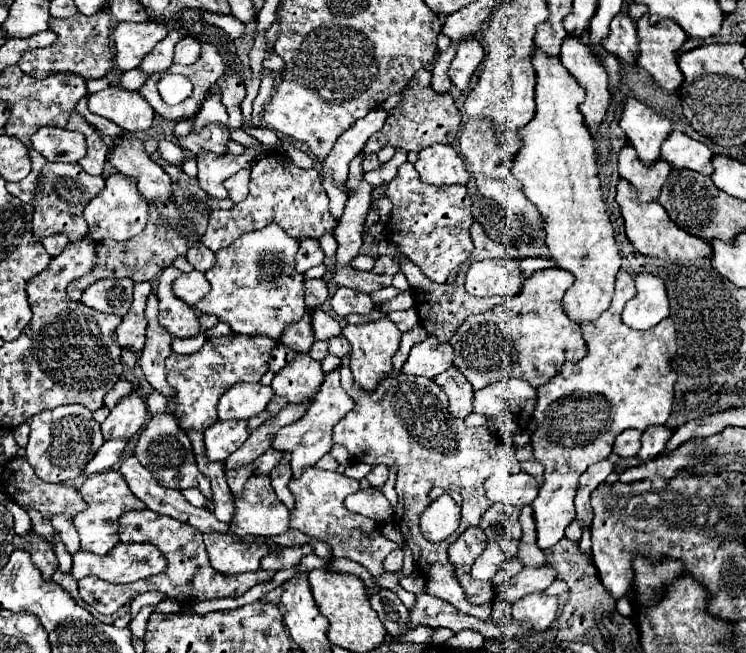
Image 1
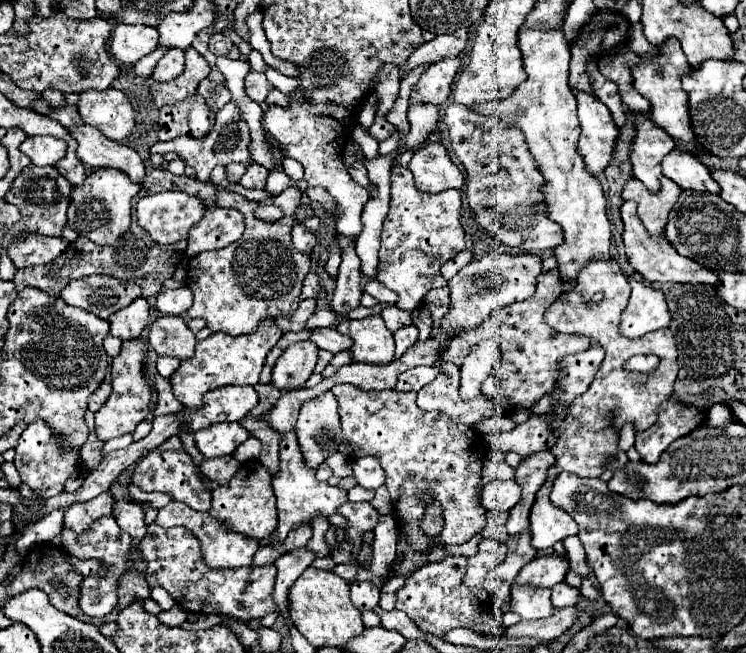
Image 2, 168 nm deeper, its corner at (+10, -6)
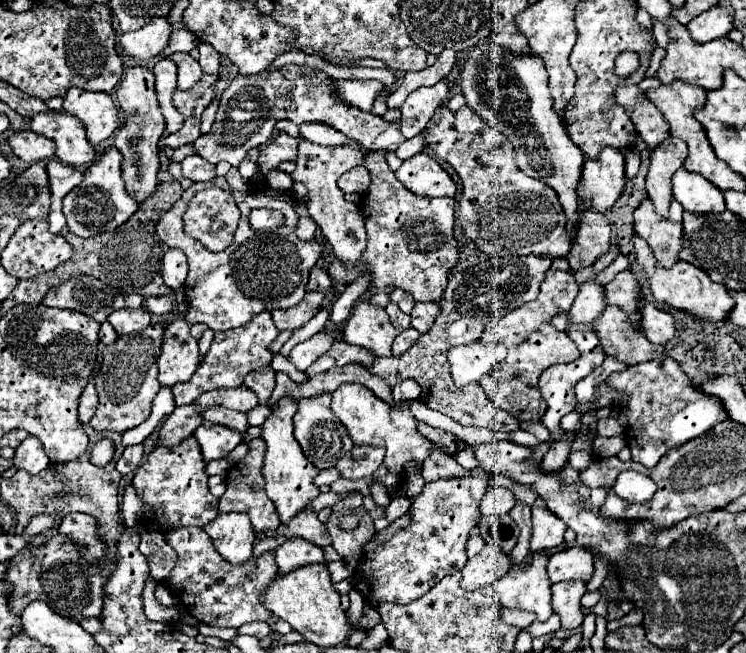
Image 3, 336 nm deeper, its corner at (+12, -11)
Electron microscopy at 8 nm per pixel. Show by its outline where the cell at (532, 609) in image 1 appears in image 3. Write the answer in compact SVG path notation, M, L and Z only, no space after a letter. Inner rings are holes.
M534 553L534 561L526 569L510 567L508 575L498 581L500 603L510 609L536 613L538 621L552 617L552 589L546 575L546 553Z

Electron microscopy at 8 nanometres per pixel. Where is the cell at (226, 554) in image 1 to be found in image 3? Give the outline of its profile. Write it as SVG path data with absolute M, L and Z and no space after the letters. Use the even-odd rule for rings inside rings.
M244 513L218 515L204 527L204 531L210 535L214 549L222 555L224 561L232 565L242 565L252 559L254 531L248 515Z

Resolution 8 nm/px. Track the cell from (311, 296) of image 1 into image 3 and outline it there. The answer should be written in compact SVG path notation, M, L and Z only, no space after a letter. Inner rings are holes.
M314 267L314 269L310 271L310 281L308 281L308 285L306 285L306 291L322 291L322 293L326 293L330 287L332 287L330 275L328 275L324 269Z

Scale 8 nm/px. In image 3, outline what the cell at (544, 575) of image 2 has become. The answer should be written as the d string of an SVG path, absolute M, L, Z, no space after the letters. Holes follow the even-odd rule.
M572 547L550 555L546 571L552 583L568 581L568 579L590 581L594 571L594 555L584 547Z

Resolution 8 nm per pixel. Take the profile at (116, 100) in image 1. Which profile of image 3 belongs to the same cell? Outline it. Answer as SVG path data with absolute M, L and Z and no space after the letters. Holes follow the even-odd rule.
M72 87L64 97L64 111L84 123L92 145L106 141L120 125L120 115L110 93L92 93Z

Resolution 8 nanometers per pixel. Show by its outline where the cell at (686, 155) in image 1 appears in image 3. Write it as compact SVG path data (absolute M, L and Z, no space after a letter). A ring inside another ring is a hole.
M678 169L676 175L672 175L672 195L682 203L684 209L692 213L712 213L726 209L722 191L702 175L690 173L686 169Z

